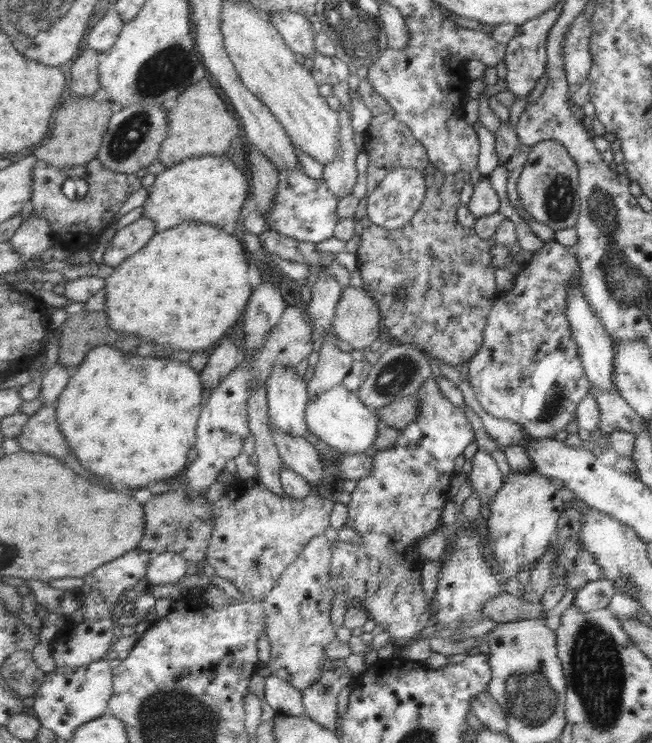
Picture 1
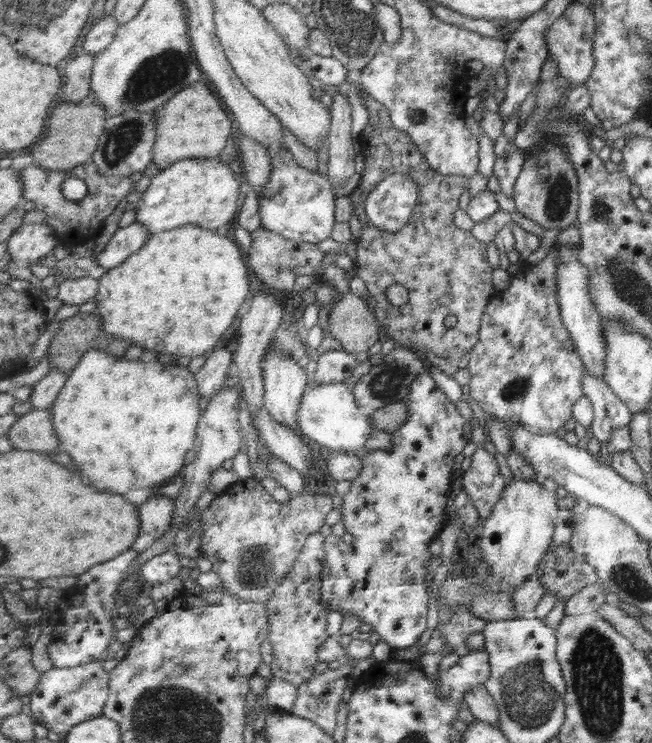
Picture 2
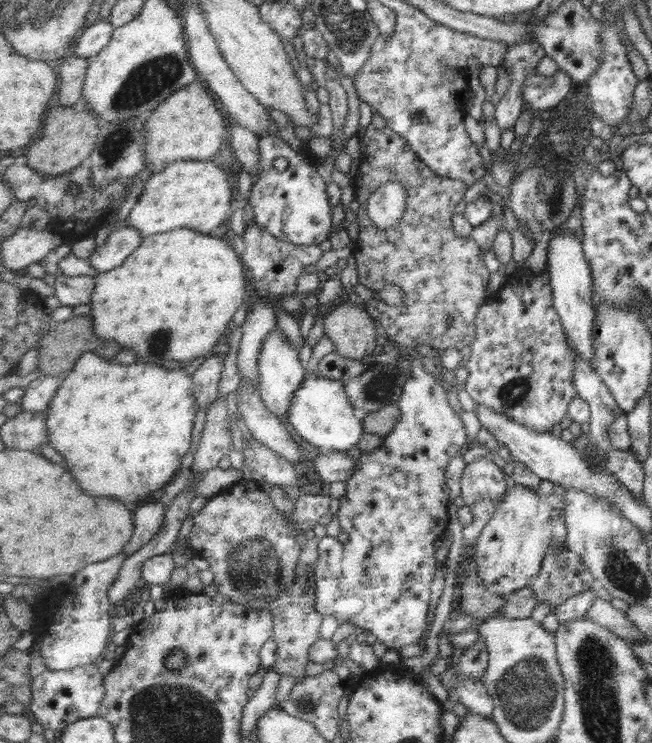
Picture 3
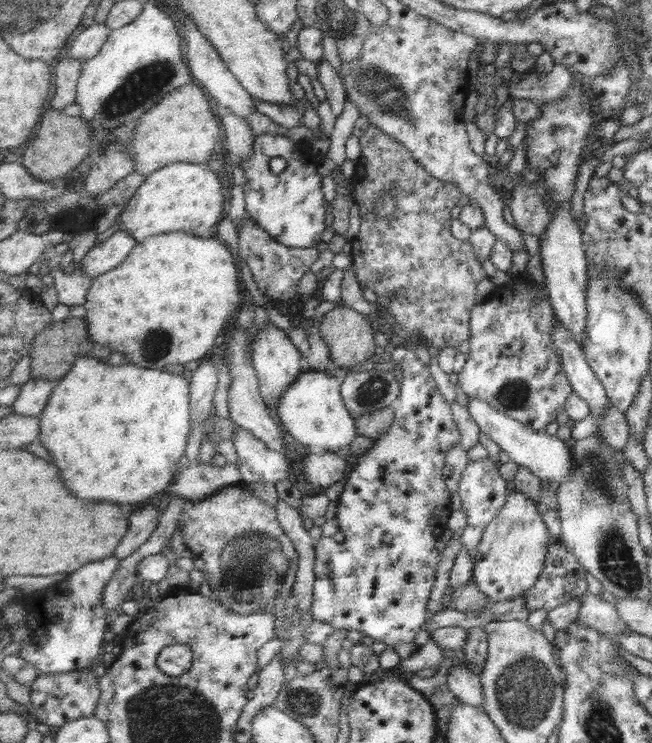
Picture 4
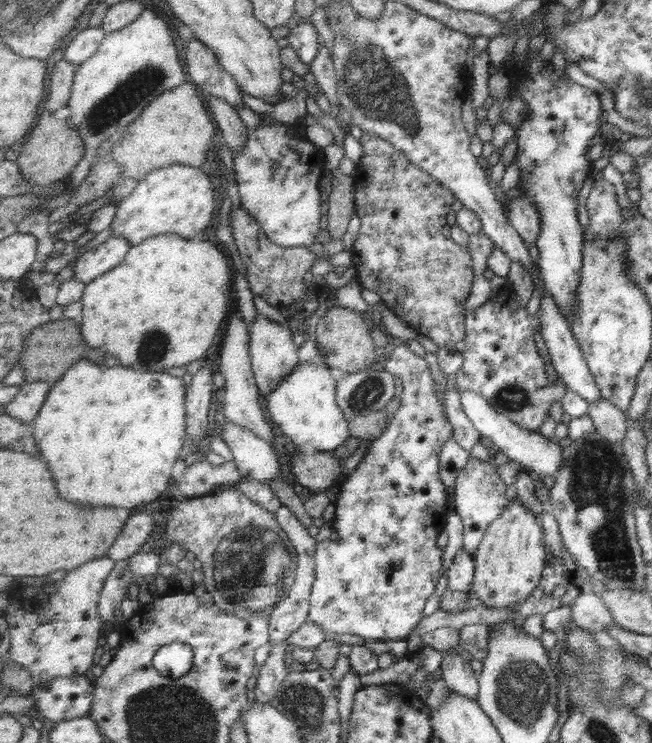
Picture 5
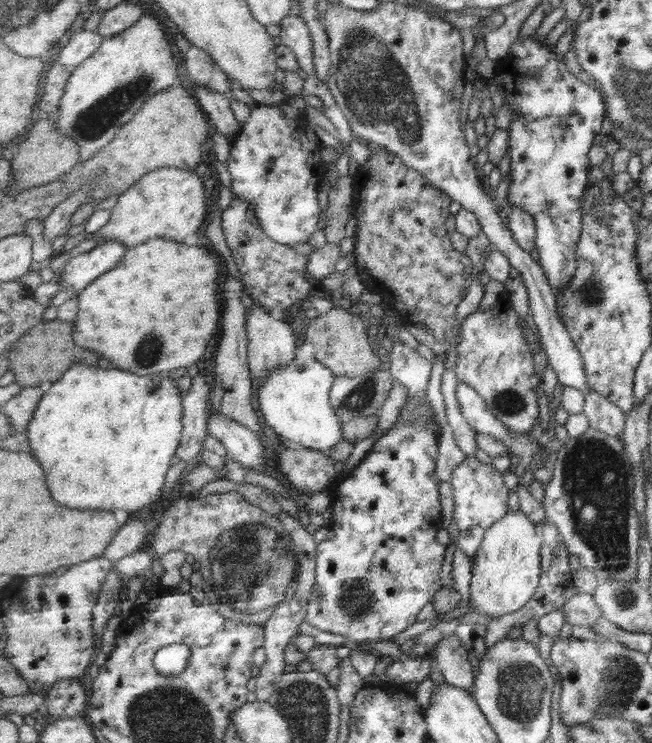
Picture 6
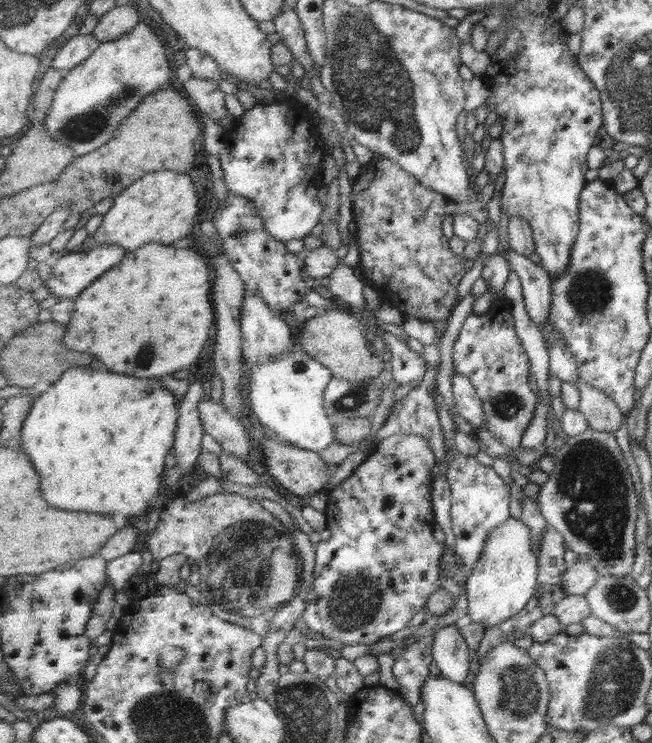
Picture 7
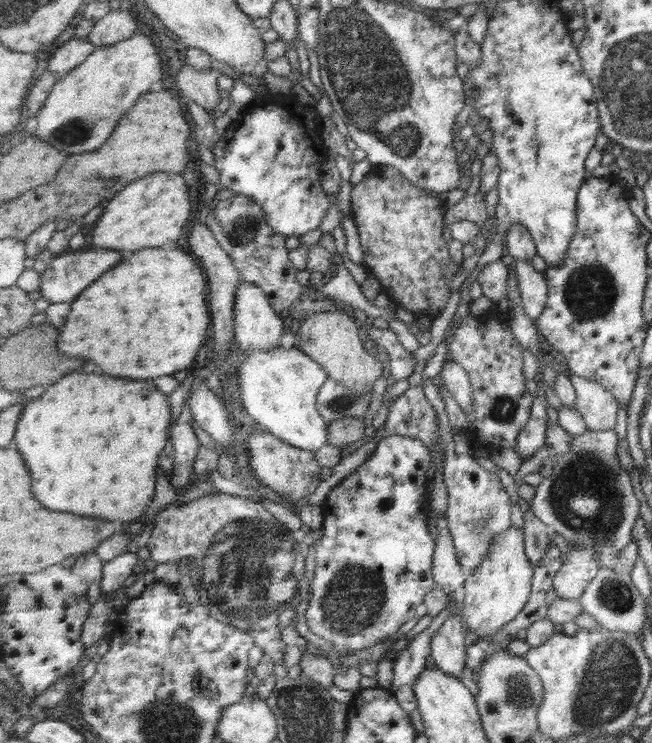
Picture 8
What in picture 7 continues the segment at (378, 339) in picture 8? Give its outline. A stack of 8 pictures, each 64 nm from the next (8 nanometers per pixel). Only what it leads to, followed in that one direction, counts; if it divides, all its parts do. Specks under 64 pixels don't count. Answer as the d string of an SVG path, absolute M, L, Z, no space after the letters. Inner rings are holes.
M384 332L382 338L387 347L386 350L391 352L390 365L393 382L401 386L418 387L425 380L425 374L429 368L427 360L412 350L407 341L399 340L397 336L389 332Z

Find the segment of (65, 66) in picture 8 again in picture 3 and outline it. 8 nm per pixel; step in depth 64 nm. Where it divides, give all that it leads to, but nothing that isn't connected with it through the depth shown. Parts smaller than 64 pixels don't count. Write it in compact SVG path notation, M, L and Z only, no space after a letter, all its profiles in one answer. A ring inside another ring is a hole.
M98 20L75 42L72 56L95 58L111 42L115 28L110 20Z

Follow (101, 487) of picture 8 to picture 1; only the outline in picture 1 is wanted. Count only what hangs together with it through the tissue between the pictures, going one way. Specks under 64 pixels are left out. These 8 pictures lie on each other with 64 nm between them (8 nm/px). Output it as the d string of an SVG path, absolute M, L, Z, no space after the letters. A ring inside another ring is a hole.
M113 346L96 347L74 370L72 380L55 406L59 426L81 464L95 474L123 480L131 488L145 488L155 481L180 477L189 464L189 452L196 449L196 428L203 408L201 372L187 360L143 358Z

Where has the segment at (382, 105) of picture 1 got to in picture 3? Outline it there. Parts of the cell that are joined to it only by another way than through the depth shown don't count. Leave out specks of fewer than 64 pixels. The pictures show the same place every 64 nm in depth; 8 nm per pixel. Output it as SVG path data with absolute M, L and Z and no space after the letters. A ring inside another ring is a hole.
M374 110L372 111L373 116L371 118L370 124L365 129L363 136L360 138L362 157L359 159L358 171L355 174L355 179L352 182L352 186L355 188L355 192L356 188L359 188L359 190L357 190L357 196L359 196L359 200L365 204L365 202L369 200L369 197L371 197L371 194L377 191L377 189L379 189L383 183L389 180L401 181L403 185L407 185L407 193L409 193L409 208L407 208L407 212L405 212L405 216L403 216L401 224L399 224L399 226L395 226L395 228L387 228L387 230L379 228L379 226L377 226L377 224L375 224L375 222L369 218L367 205L361 206L361 210L359 210L359 222L361 222L361 228L359 229L358 238L350 248L353 250L355 260L357 261L359 283L375 292L375 299L366 304L366 310L374 319L379 321L388 336L388 340L394 343L397 348L410 349L411 346L425 345L432 349L435 349L441 355L443 352L450 349L457 349L460 351L463 350L465 346L471 347L473 345L473 342L475 342L477 339L478 327L476 324L476 318L480 314L482 306L488 302L487 286L489 286L489 278L491 278L491 272L489 272L489 268L485 266L485 254L483 252L482 246L479 246L479 244L477 244L477 241L471 239L469 236L457 236L457 234L455 234L455 230L453 230L453 214L455 214L455 208L457 208L457 204L463 200L465 192L469 190L469 185L467 185L467 183L461 179L452 179L435 174L435 171L431 169L431 167L427 165L427 163L425 163L425 161L423 161L419 155L417 155L417 152L413 151L411 143L409 143L405 137L397 134L395 131L393 131L393 129L389 128L389 125L386 124L388 121L381 114L375 114ZM389 284L395 284L401 288L401 290L403 290L405 298L403 298L402 303L394 306L389 306L389 304L386 304L383 302L383 300L377 298L377 293L379 290L383 290L383 288L385 288L385 286L389 286Z

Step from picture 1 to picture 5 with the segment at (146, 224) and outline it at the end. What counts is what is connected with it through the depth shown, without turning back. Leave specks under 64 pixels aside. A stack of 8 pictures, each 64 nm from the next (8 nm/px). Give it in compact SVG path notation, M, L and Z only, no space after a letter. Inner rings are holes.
M110 236L104 243L77 257L71 266L72 277L89 284L99 275L109 273L121 265L131 248L131 241L127 238Z

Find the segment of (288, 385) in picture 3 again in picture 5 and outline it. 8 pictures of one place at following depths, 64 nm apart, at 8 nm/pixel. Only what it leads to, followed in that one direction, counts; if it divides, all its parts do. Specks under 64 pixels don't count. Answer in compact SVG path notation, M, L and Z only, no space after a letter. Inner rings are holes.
M257 315L250 329L250 354L256 382L263 397L273 393L295 370L299 360L293 336L282 324Z

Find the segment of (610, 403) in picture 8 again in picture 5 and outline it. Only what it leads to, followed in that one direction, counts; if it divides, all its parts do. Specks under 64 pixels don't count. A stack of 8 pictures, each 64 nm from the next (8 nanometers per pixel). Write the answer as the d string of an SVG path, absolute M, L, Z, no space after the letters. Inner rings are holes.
M599 400L594 404L587 404L587 415L593 421L595 432L611 444L619 444L625 436L625 412L611 405L607 400Z

